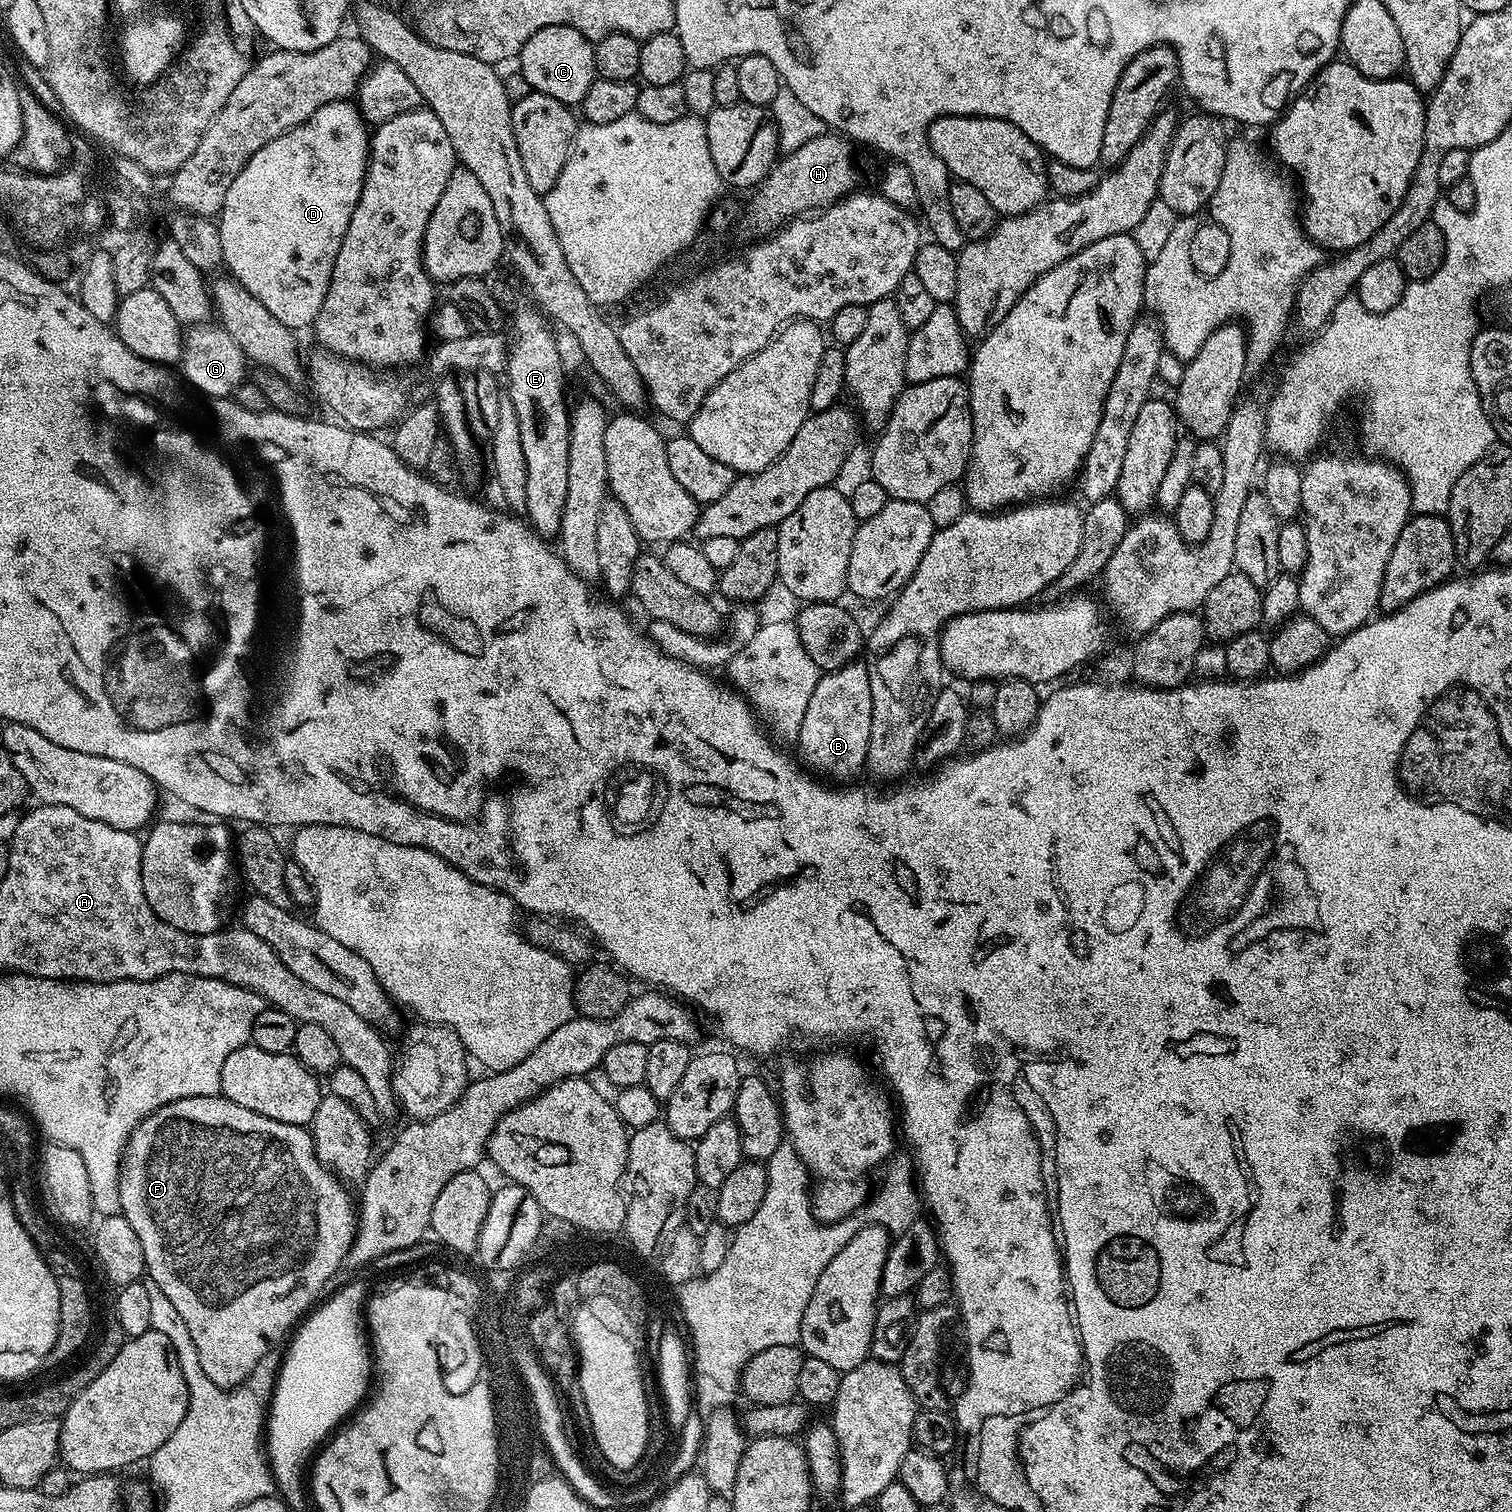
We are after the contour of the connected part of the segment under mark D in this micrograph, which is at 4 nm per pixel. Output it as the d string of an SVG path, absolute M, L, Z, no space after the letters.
M347 99L335 100L326 106L322 106L310 119L302 122L294 130L274 138L230 182L230 190L226 190L226 202L222 206L218 217L218 225L221 232L222 254L224 255L223 267L230 273L231 278L245 287L250 294L258 298L266 309L270 310L279 321L293 330L300 330L307 326L315 325L318 314L322 310L322 302L326 302L326 290L330 286L330 278L334 274L334 262L338 258L338 250L342 246L342 238L346 238L346 226L350 226L350 218L354 218L354 206L358 206L358 198L362 194L364 175L368 169L368 145L370 143L370 132L366 127L359 108L355 103Z

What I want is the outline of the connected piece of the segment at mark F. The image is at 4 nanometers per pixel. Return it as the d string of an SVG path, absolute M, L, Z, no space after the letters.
M222 1094L170 1102L151 1112L130 1134L124 1147L124 1157L120 1160L120 1212L126 1222L134 1226L138 1242L142 1242L147 1279L156 1284L166 1298L170 1298L171 1304L178 1309L178 1315L186 1321L186 1330L190 1330L190 1338L194 1338L194 1350L198 1350L198 1362L202 1362L202 1370L206 1370L210 1382L219 1388L231 1390L241 1387L247 1381L244 1379L263 1362L264 1355L284 1335L287 1337L301 1317L317 1303L316 1295L331 1282L332 1275L340 1267L345 1267L352 1239L356 1237L358 1208L354 1196L347 1192L349 1189L342 1187L337 1177L316 1157L316 1147L307 1127L274 1122L262 1114L254 1114L254 1110L246 1110L246 1106L238 1106L238 1102L230 1102Z

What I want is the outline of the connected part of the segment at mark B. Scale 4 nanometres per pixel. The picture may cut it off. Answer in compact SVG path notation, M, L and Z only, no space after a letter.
M853 662L833 672L823 673L806 706L801 730L795 739L795 743L800 744L799 759L802 764L804 759L803 767L813 773L821 772L816 773L821 777L833 776L836 782L844 782L847 776L854 775L859 768L863 769L870 746L871 717L867 663Z

